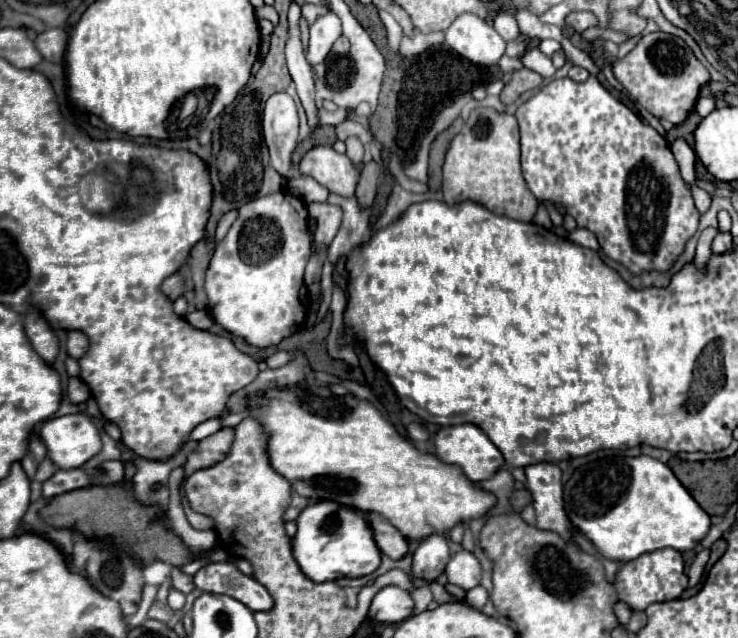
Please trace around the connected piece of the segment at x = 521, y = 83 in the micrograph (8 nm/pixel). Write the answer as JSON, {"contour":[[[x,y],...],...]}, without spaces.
{"contour":[[[515,70],[499,98],[503,104],[513,104],[523,92],[527,92],[531,88],[539,88],[541,84],[543,84],[543,78],[539,74],[535,74],[531,70]]]}

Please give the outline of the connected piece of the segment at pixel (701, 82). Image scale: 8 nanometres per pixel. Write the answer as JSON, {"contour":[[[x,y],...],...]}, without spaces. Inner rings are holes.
{"contour":[[[665,32],[645,34],[625,58],[619,60],[609,56],[609,64],[621,86],[641,106],[645,106],[655,118],[667,120],[675,126],[689,116],[689,112],[695,108],[699,90],[709,82],[707,68],[695,58],[691,48],[681,38]]]}

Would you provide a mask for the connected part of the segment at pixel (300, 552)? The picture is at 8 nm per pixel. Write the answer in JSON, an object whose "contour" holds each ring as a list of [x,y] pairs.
{"contour":[[[337,502],[309,504],[299,514],[297,534],[293,536],[293,556],[301,572],[313,582],[339,580],[343,576],[359,578],[375,572],[381,564],[381,552],[365,514],[349,506],[339,506]]]}

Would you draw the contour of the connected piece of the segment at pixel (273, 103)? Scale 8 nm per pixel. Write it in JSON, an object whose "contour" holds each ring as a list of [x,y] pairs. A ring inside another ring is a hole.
{"contour":[[[287,92],[273,94],[263,110],[263,136],[271,150],[271,162],[283,176],[291,168],[291,150],[297,146],[299,116],[293,98]]]}

